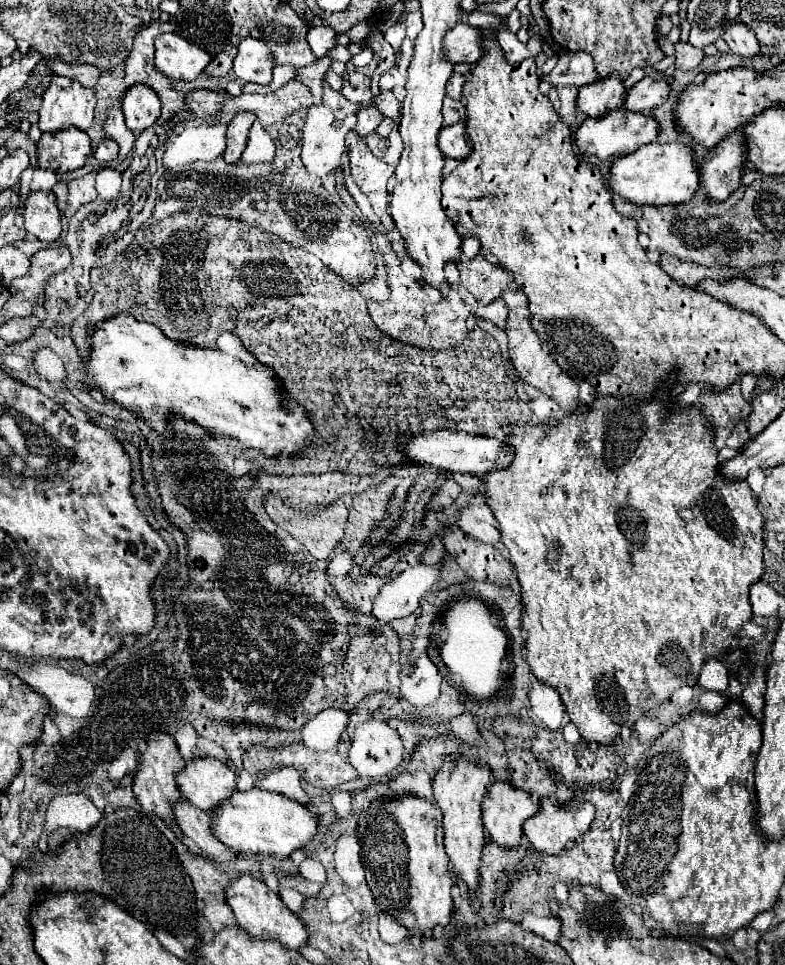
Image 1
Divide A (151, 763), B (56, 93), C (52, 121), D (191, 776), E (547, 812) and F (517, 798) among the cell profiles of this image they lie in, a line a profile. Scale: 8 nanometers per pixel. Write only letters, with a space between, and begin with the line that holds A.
A
B C
D
E
F

